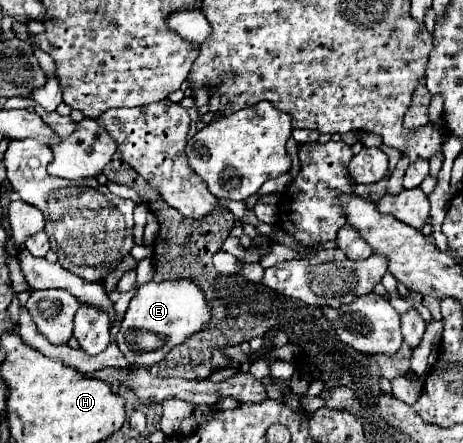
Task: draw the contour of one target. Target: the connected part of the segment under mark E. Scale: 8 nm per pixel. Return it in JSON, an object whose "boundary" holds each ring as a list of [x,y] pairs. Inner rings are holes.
{"boundary":[[[190,280],[160,282],[160,284],[148,282],[144,286],[140,286],[136,296],[130,300],[130,306],[128,306],[124,320],[120,324],[120,330],[116,334],[116,344],[118,344],[120,352],[128,358],[130,364],[152,366],[152,364],[164,360],[164,356],[174,346],[182,344],[188,336],[204,330],[204,326],[208,324],[208,318],[210,318],[208,302],[198,284],[194,284]],[[140,334],[154,334],[158,340],[162,340],[162,344],[154,350],[146,350],[146,348],[142,348],[142,342],[138,338]]]}

